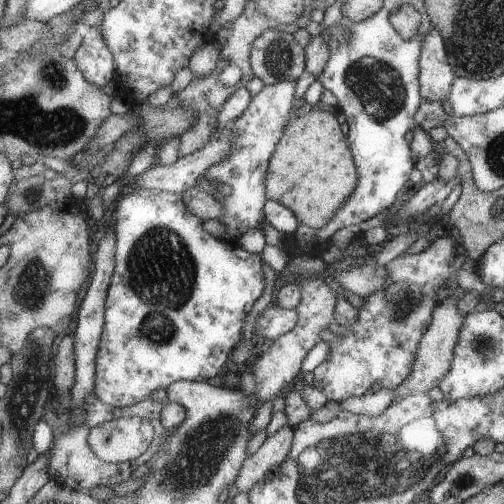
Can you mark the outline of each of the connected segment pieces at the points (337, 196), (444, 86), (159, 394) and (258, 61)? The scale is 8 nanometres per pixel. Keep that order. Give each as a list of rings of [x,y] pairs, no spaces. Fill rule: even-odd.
[[[313,108],[304,116],[294,117],[283,134],[270,163],[266,194],[287,206],[300,225],[324,230],[356,192],[359,180],[350,141],[336,113]]]
[[[434,25],[423,40],[420,57],[420,84],[423,99],[441,101],[449,97],[458,77],[447,55],[446,41]]]
[[[165,387],[159,389],[156,392],[153,392],[153,394],[151,394],[146,400],[143,400],[142,402],[127,407],[113,407],[104,404],[96,395],[94,395],[91,399],[88,400],[88,403],[84,408],[84,421],[81,424],[76,423],[72,419],[72,416],[69,415],[69,410],[71,410],[71,408],[68,408],[68,413],[56,414],[56,408],[54,403],[47,406],[44,415],[44,421],[51,427],[52,435],[54,436],[49,450],[44,453],[44,456],[47,458],[48,461],[49,475],[52,477],[52,479],[57,480],[57,482],[61,482],[64,486],[70,487],[72,490],[75,491],[83,491],[84,493],[88,493],[91,488],[95,488],[96,486],[105,486],[113,488],[115,484],[119,484],[120,482],[130,479],[131,471],[134,470],[138,465],[143,463],[143,461],[147,462],[151,460],[155,452],[157,452],[157,448],[161,447],[170,438],[172,433],[167,428],[164,428],[162,424],[162,411],[163,408],[165,408],[165,406],[167,406],[167,404],[170,402],[170,400],[171,398],[169,398],[168,396],[168,390]],[[121,416],[140,417],[141,419],[148,419],[154,425],[156,431],[156,436],[153,442],[154,448],[149,451],[148,454],[138,462],[131,462],[125,465],[117,463],[107,463],[106,461],[101,460],[101,458],[98,458],[94,454],[93,449],[88,448],[88,437],[90,436],[90,431],[93,427],[97,427],[102,423],[108,422],[109,420],[111,420],[111,418],[119,418]]]
[[[270,26],[270,30],[263,34],[252,46],[252,68],[254,76],[264,82],[264,85],[275,85],[283,80],[297,81],[303,77],[306,70],[306,50],[294,38],[293,33],[279,31],[277,26]]]

